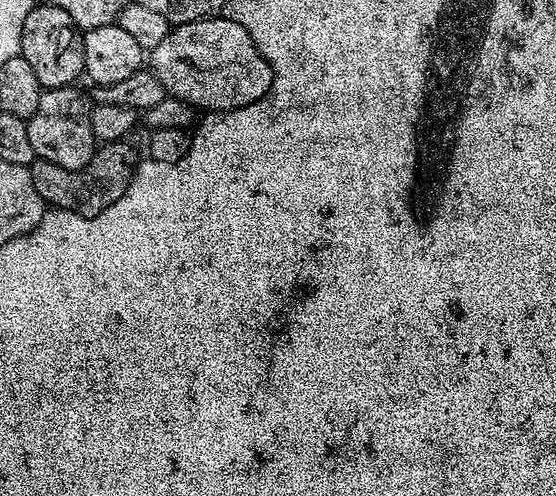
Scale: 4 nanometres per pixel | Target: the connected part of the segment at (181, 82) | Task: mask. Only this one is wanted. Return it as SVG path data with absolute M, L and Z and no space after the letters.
M224 14L175 25L166 38L151 49L150 70L162 82L167 95L186 102L192 108L208 112L229 112L235 108L250 106L261 100L272 85L272 67L258 50L258 46L254 46L254 38L246 34L237 20Z

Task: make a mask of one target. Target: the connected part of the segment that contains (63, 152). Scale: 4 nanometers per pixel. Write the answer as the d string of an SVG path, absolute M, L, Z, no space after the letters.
M76 86L43 89L38 102L38 110L34 110L32 117L26 122L30 134L30 146L34 146L36 157L46 162L54 162L54 166L62 166L66 170L85 168L98 147L94 125L91 121L93 101L87 91L79 92L78 89L79 87Z

